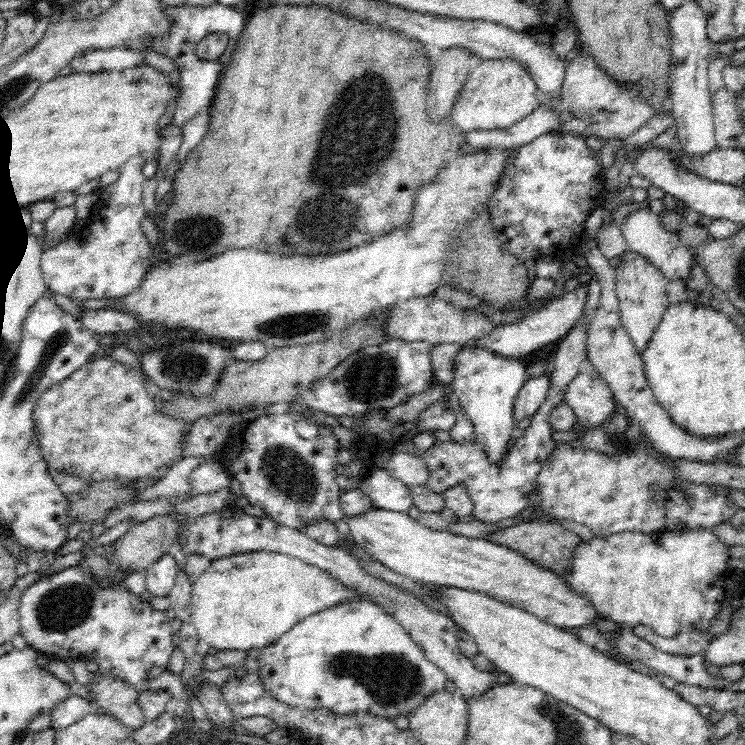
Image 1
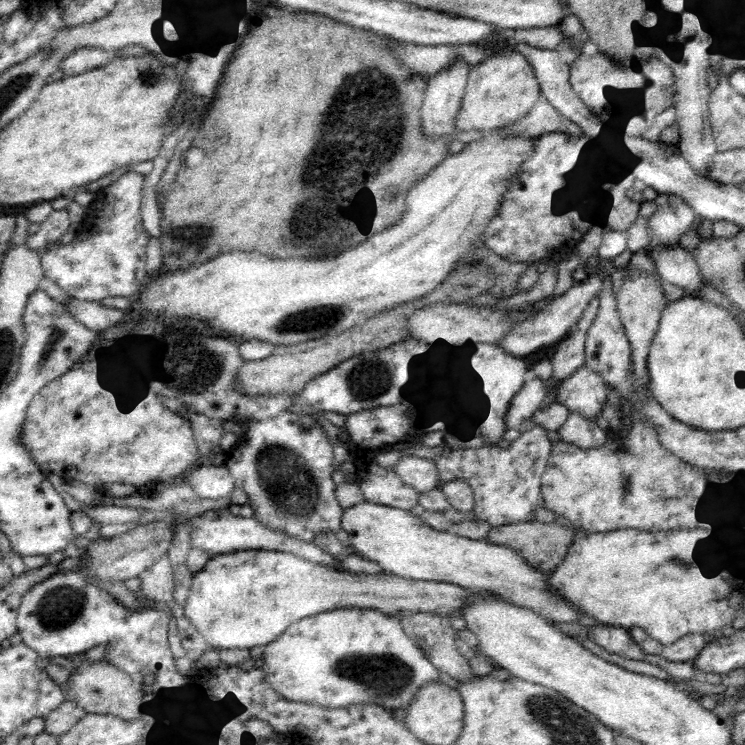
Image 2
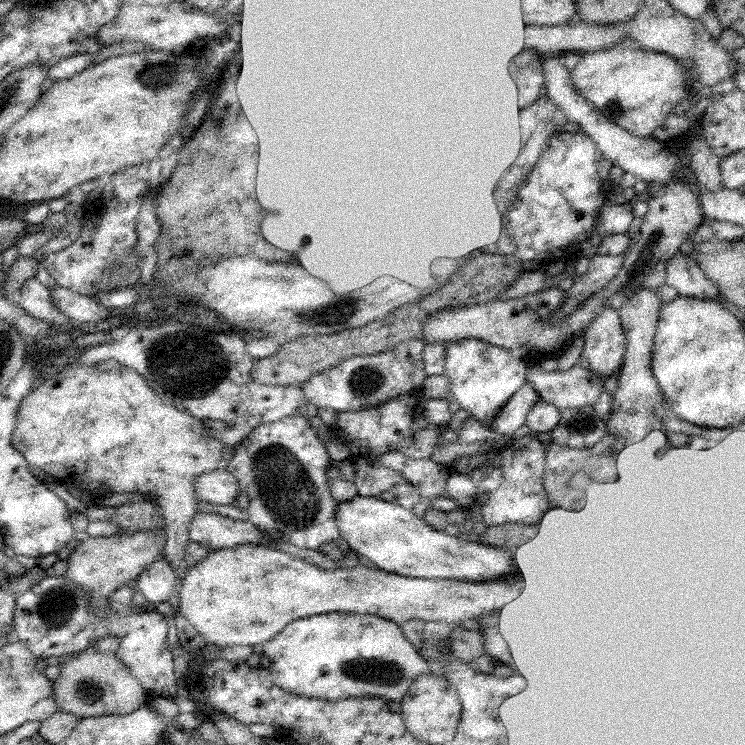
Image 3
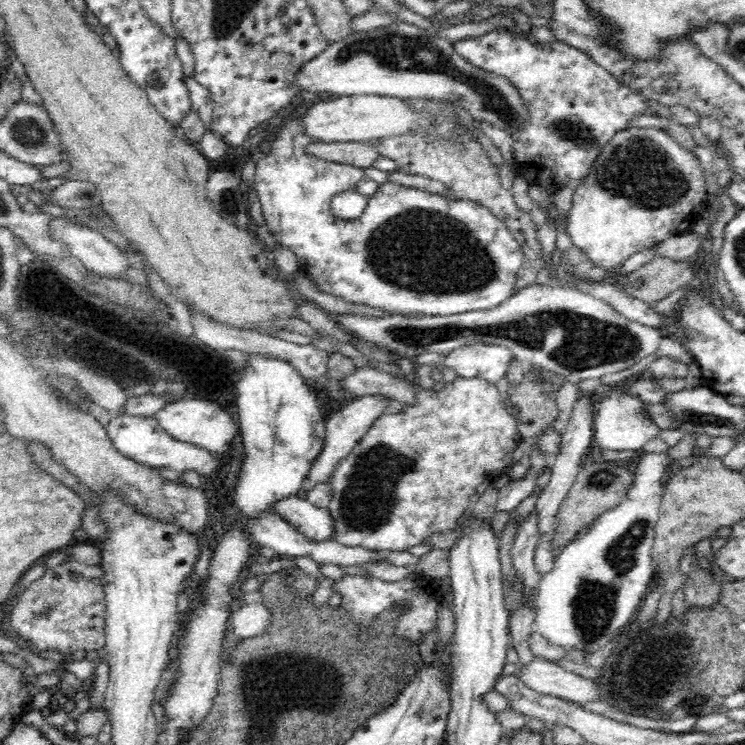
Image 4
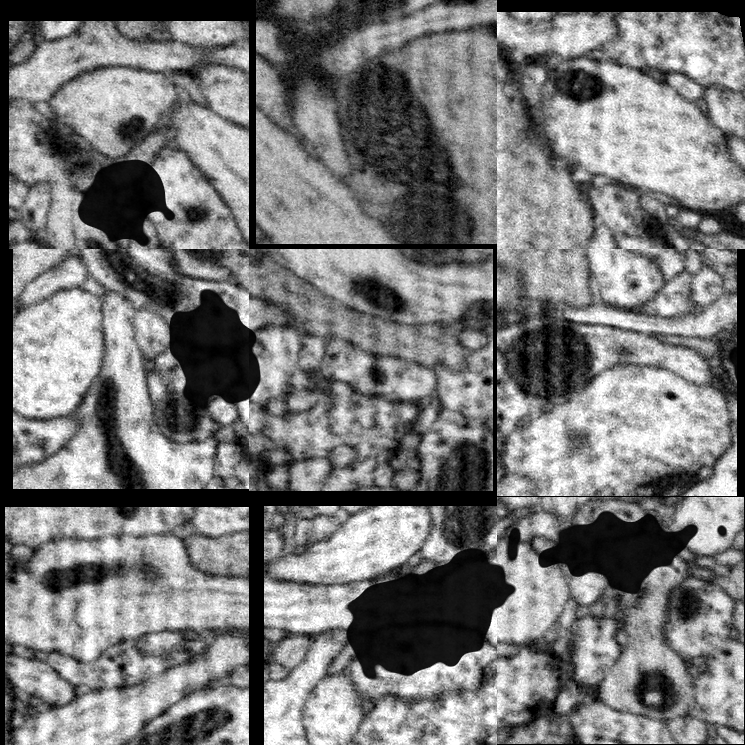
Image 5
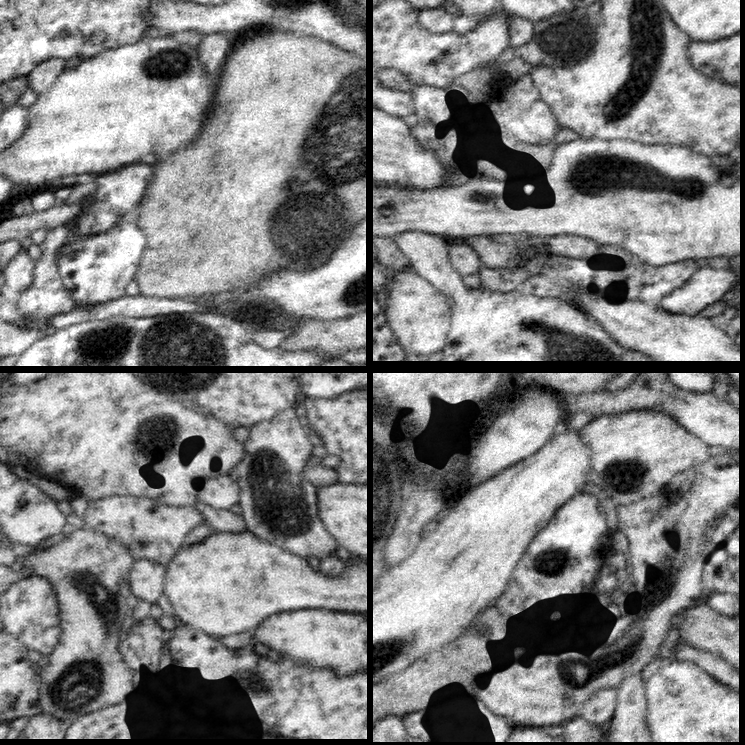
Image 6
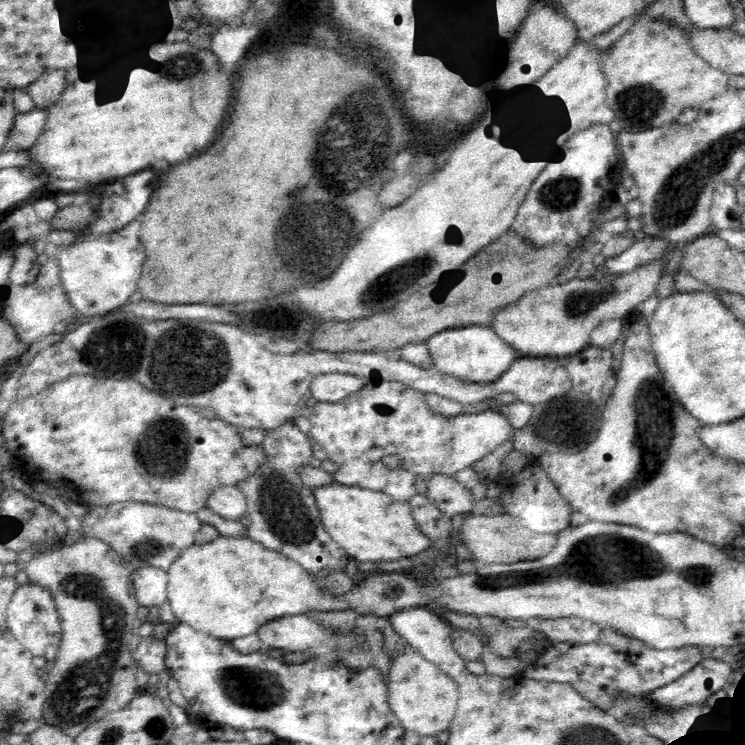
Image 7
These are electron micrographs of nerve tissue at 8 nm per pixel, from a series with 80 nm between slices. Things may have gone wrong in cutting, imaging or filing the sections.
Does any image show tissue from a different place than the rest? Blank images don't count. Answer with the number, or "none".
4

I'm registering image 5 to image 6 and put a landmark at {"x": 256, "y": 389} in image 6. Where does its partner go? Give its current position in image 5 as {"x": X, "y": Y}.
{"x": 478, "y": 390}

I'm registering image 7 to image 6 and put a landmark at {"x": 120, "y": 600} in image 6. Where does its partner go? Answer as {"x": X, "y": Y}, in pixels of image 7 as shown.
{"x": 126, "y": 607}

